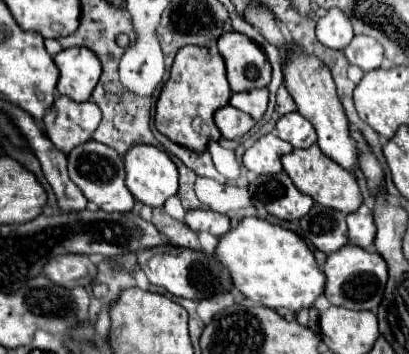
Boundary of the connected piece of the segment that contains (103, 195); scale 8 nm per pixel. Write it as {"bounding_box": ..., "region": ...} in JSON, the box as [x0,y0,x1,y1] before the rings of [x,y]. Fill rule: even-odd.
{"bounding_box":[67,140,135,214],"region":[[[89,140],[89,142],[73,148],[69,152],[67,160],[69,160],[69,176],[71,176],[71,180],[81,188],[85,198],[89,202],[93,202],[97,208],[101,208],[105,212],[121,212],[121,214],[125,214],[125,212],[129,212],[133,208],[135,198],[125,186],[123,156],[117,154],[117,150],[113,150],[107,144]]]}

